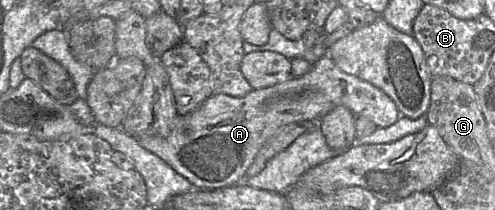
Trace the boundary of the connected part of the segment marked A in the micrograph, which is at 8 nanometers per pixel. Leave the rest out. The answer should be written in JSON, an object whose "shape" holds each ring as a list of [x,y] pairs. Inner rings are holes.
{"shape":[[[322,56],[311,69],[300,77],[291,77],[285,82],[263,89],[252,89],[244,97],[212,94],[197,109],[186,115],[178,115],[171,132],[165,136],[145,135],[137,138],[147,150],[157,155],[178,174],[199,189],[212,190],[235,185],[246,178],[246,171],[260,149],[282,127],[299,121],[319,121],[323,115],[337,106],[349,109],[355,117],[371,120],[377,128],[386,128],[400,117],[395,103],[371,83],[341,71],[329,57]]]}

